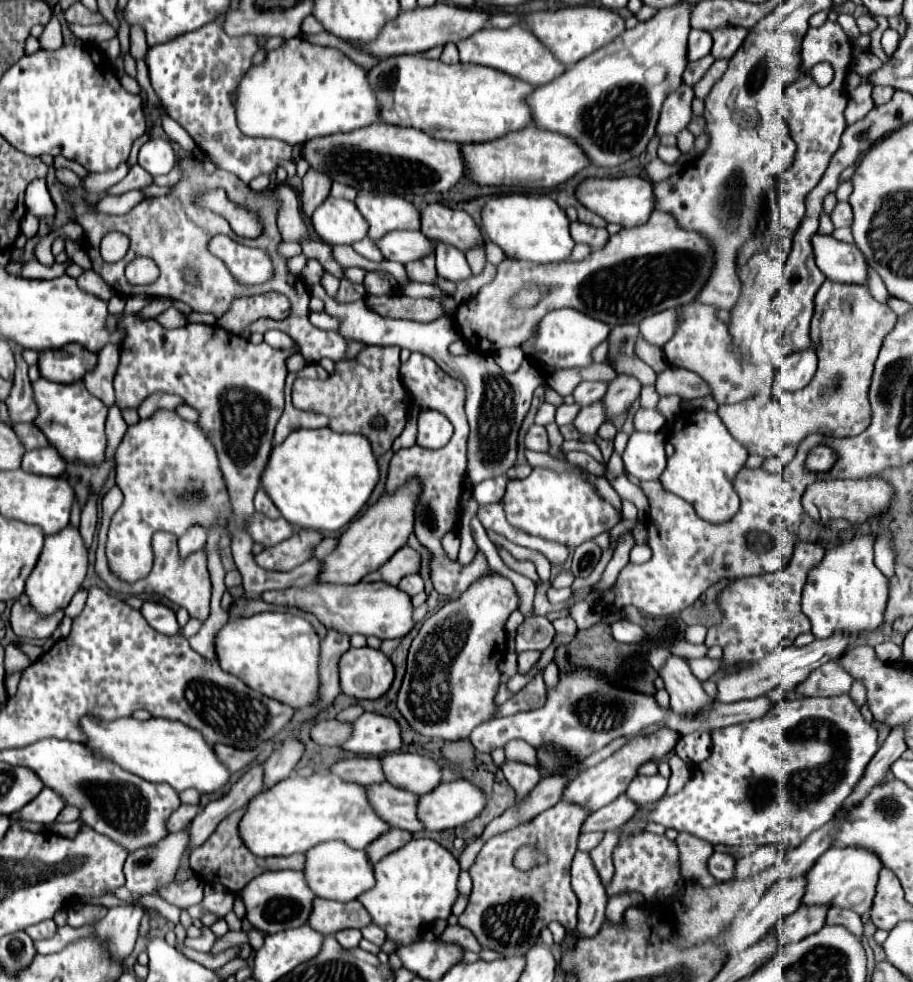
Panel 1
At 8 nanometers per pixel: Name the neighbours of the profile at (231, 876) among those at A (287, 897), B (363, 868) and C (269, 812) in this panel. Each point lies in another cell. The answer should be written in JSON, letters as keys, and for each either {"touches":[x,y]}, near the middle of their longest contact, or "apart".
{"A":{"touches":[267,871]},"B":{"touches":[304,861]},"C":{"touches":[254,853]}}

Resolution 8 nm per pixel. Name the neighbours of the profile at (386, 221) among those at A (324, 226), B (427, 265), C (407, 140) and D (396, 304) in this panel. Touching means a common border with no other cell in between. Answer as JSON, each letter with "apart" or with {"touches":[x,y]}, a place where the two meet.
{"A":{"touches":[362,217]},"B":"apart","C":{"touches":[383,194]},"D":"apart"}

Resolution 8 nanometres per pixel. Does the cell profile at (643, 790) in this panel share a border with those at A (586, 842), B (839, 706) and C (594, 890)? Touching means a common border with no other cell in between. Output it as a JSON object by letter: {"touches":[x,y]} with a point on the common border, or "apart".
{"A":"apart","B":{"touches":[652,802]},"C":"apart"}

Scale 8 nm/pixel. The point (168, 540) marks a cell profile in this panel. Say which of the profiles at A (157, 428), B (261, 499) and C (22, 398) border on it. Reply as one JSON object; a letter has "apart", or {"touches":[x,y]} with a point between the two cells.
{"A":{"touches":[151,550]},"B":"apart","C":"apart"}

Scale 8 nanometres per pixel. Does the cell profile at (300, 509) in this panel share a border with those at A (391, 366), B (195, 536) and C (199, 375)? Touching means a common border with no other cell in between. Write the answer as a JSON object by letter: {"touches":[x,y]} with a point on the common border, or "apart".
{"A":{"touches":[356,433]},"B":"apart","C":{"touches":[265,465]}}

